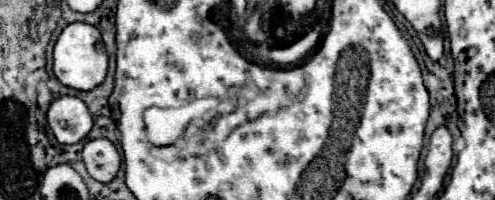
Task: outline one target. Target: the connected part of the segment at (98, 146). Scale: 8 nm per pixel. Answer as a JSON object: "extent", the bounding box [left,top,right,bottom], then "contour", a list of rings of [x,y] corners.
{"extent":[82,139,122,183],"contour":[[[108,139],[88,141],[84,145],[82,157],[84,157],[90,177],[100,183],[110,183],[122,165],[122,157],[118,149]]]}

